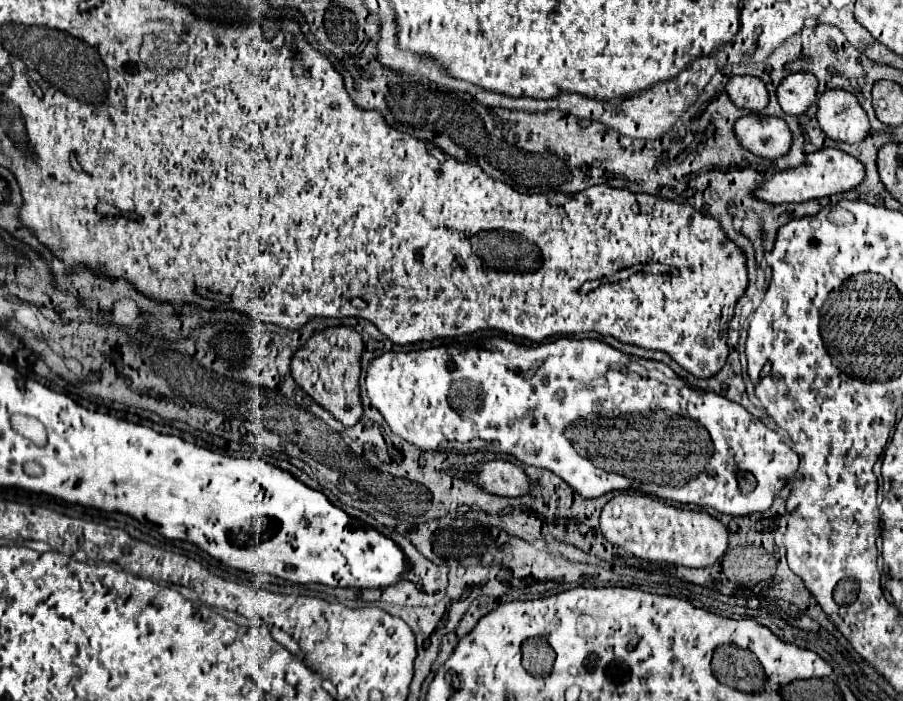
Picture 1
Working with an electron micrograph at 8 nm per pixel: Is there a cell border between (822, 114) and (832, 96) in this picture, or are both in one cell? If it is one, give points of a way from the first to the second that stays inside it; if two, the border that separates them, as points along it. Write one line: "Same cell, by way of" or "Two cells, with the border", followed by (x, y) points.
Same cell, by way of (830, 107)

